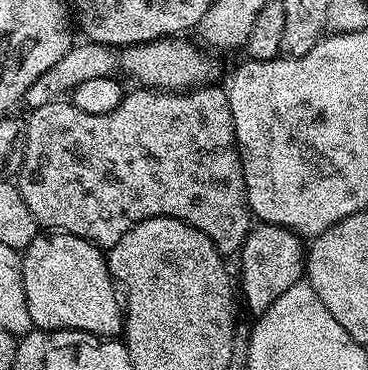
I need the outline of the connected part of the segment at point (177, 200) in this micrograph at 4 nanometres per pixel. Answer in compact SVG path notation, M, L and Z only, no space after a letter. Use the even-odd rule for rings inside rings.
M207 84L200 85L195 89L188 89L185 92L163 92L161 89L134 88L130 94L123 97L122 103L112 112L104 112L100 116L92 116L88 112L80 112L69 100L55 100L36 107L29 111L26 118L26 143L24 144L24 164L20 168L16 185L20 196L24 196L24 204L32 216L38 221L39 227L50 232L61 232L80 236L88 240L92 245L99 248L109 248L124 236L137 222L143 222L156 216L168 216L176 220L184 220L192 228L202 230L204 236L214 241L223 256L230 254L237 255L242 249L244 240L249 236L252 229L252 215L246 185L244 184L244 172L242 171L242 158L238 155L238 142L234 139L234 125L232 124L232 112L228 104L228 96L221 85Z

